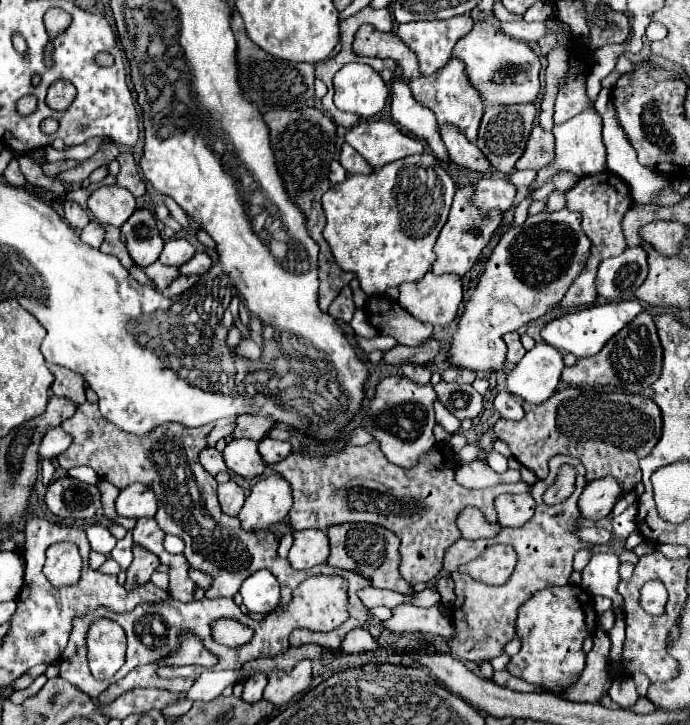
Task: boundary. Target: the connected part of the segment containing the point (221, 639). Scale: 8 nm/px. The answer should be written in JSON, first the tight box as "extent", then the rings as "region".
{"extent":[210,618,252,648],"region":[[[218,618],[210,624],[212,628],[212,636],[218,644],[224,644],[224,646],[230,646],[230,648],[238,648],[238,646],[244,646],[252,640],[252,630],[244,624],[240,624],[238,620],[234,618]]]}

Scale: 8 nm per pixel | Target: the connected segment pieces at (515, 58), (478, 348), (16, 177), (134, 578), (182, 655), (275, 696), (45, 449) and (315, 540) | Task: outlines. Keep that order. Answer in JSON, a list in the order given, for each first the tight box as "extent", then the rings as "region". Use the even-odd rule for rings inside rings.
[{"extent":[452,22,540,104],"region":[[[476,22],[472,32],[456,42],[452,56],[464,62],[468,82],[478,90],[486,104],[534,104],[540,94],[540,58],[526,42],[506,36],[494,24]],[[508,68],[514,68],[514,74],[510,74]]]},{"extent":[450,208,592,372],"region":[[[562,208],[558,212],[540,212],[526,218],[524,224],[512,226],[506,230],[494,248],[492,256],[486,262],[486,270],[480,276],[480,282],[472,294],[472,298],[466,304],[466,310],[460,318],[460,326],[454,334],[452,346],[450,346],[450,362],[474,372],[484,370],[498,370],[506,362],[506,342],[504,334],[520,330],[520,326],[544,316],[548,310],[558,306],[574,282],[574,278],[582,272],[586,266],[586,260],[590,256],[592,240],[584,234],[582,226],[582,214],[572,212],[568,208]]]},{"extent":[4,152,26,186],"region":[[[14,152],[14,162],[10,162],[10,166],[6,168],[6,174],[4,174],[4,180],[10,182],[12,186],[24,186],[24,184],[26,184],[26,178],[22,176],[22,172],[20,172],[20,168],[18,168],[18,158],[20,158],[20,156],[22,156],[22,154]]]},{"extent":[126,546,160,590],"region":[[[134,546],[134,562],[126,570],[126,590],[136,590],[138,586],[146,584],[152,576],[152,572],[158,568],[160,560],[152,552],[148,552],[142,546]]]},{"extent":[166,634,216,668],"region":[[[182,634],[182,650],[178,650],[178,654],[170,654],[170,658],[166,658],[166,664],[200,664],[204,668],[212,668],[216,664],[216,658],[202,646],[198,638],[194,638],[194,634]]]},{"extent":[264,662,312,706],"region":[[[298,662],[298,666],[290,674],[270,674],[268,676],[264,700],[272,702],[274,706],[282,706],[296,694],[308,690],[310,682],[312,682],[310,662]]]},{"extent":[40,426,72,458],"region":[[[58,426],[54,430],[48,430],[48,434],[44,436],[42,446],[40,446],[40,456],[42,458],[54,458],[54,456],[66,452],[70,444],[72,444],[72,436]]]},{"extent":[288,530,330,570],"region":[[[322,530],[294,532],[294,544],[288,554],[292,568],[306,570],[306,568],[324,564],[328,556],[330,556],[328,536]]]}]

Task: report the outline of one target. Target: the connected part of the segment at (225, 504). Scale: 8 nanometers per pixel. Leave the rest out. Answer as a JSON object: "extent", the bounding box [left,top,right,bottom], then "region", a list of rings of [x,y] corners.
{"extent":[218,482,244,516],"region":[[[226,482],[218,486],[218,502],[228,516],[238,516],[244,506],[244,492],[236,482]]]}

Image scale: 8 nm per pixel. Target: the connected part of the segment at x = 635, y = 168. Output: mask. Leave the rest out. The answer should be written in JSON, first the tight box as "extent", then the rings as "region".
{"extent":[596,88,672,204],"region":[[[602,88],[598,100],[596,100],[596,110],[598,114],[602,114],[602,122],[604,122],[604,128],[602,128],[602,138],[606,142],[606,150],[608,150],[608,170],[618,174],[628,186],[630,186],[630,192],[632,192],[632,198],[636,204],[654,204],[654,196],[670,186],[672,182],[664,182],[664,178],[660,178],[654,170],[642,166],[638,160],[636,160],[636,154],[634,150],[630,150],[630,144],[626,142],[626,136],[622,134],[622,130],[618,130],[618,122],[614,122],[614,106],[612,106],[612,92]]]}

